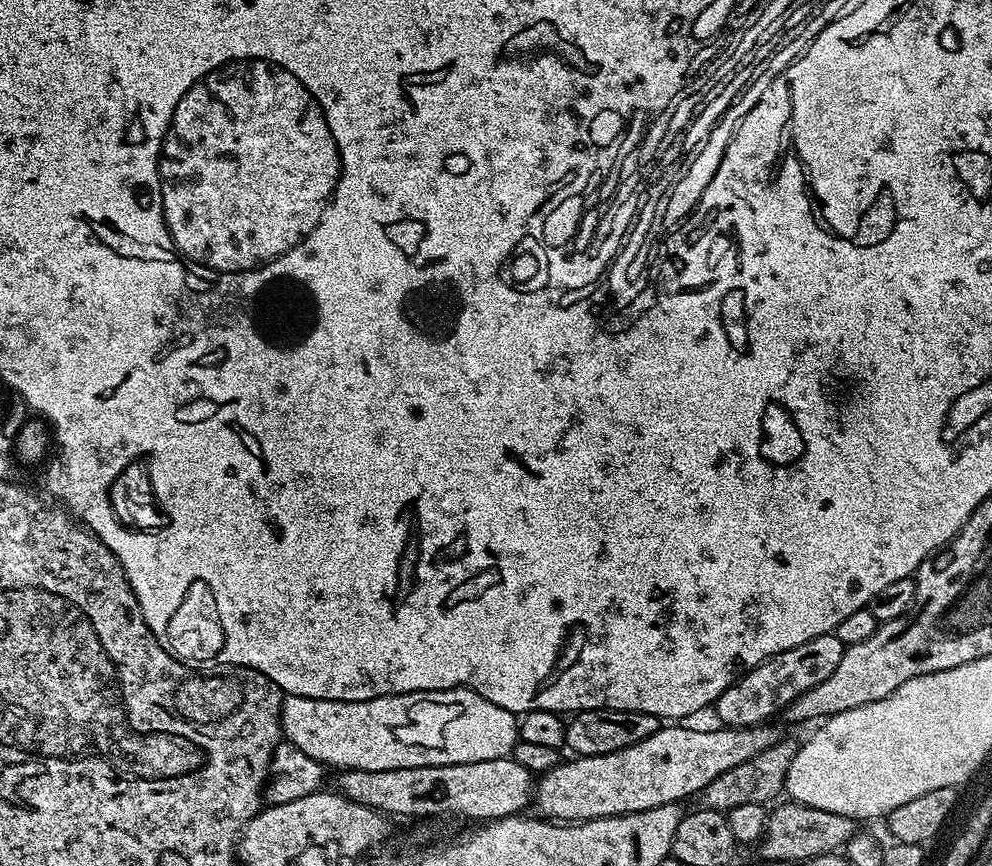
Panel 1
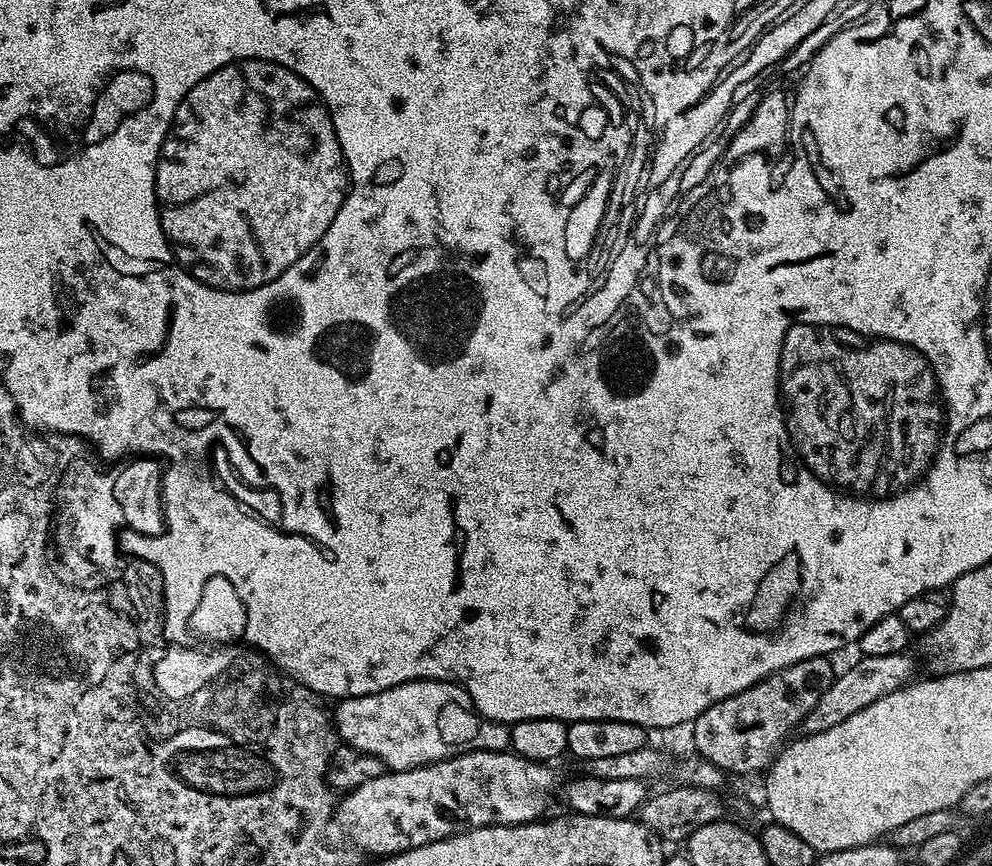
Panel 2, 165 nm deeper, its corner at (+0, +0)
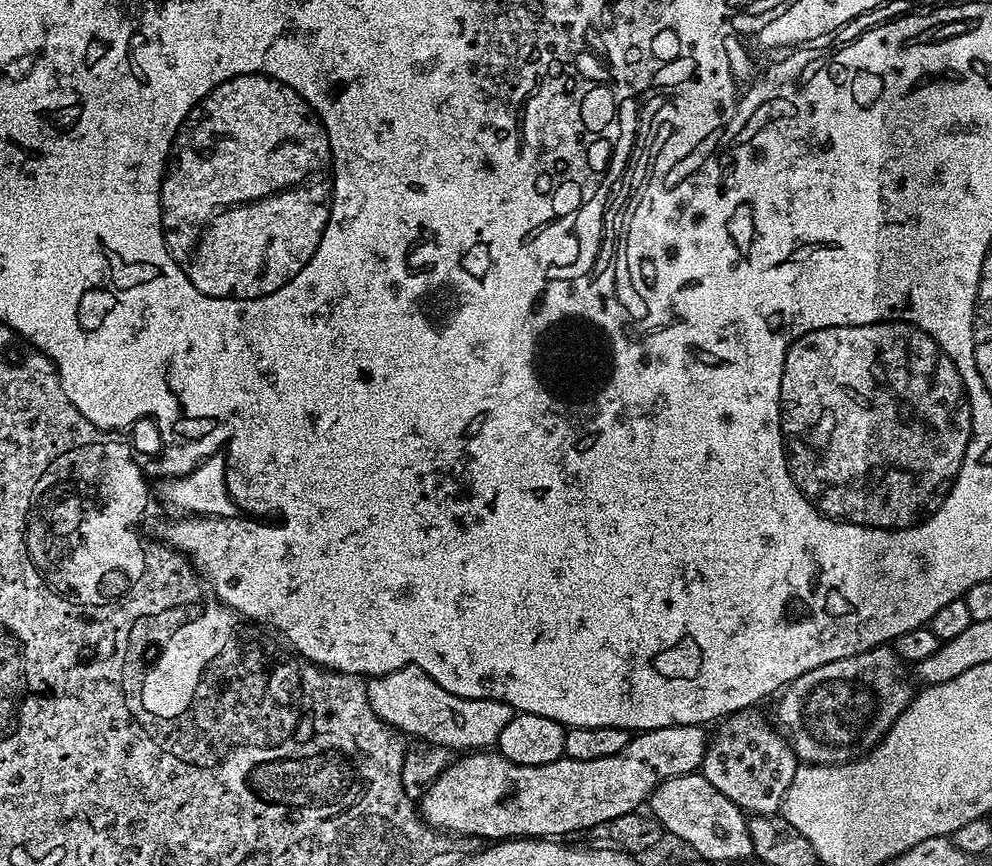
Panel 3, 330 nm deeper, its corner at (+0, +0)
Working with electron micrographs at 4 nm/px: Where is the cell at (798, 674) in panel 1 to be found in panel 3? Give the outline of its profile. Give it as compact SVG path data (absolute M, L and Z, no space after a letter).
M756 706L743 708L741 712L731 712L719 721L715 725L716 733L711 733L699 771L710 786L726 794L726 798L740 807L741 812L775 816L781 811L790 782L794 782L798 761L796 751L769 721L769 725L764 721L760 710Z

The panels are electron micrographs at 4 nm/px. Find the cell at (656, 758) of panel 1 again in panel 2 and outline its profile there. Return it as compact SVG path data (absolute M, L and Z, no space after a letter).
M907 651L898 654L885 654L882 658L873 656L860 656L857 664L852 664L844 673L833 679L830 690L818 698L814 710L810 710L808 717L804 719L802 732L804 736L822 734L822 730L830 730L830 726L838 726L838 722L846 722L850 714L858 714L858 710L866 710L878 698L886 698L886 694L894 694L894 690L904 688L907 684L917 679L916 660L908 656Z

